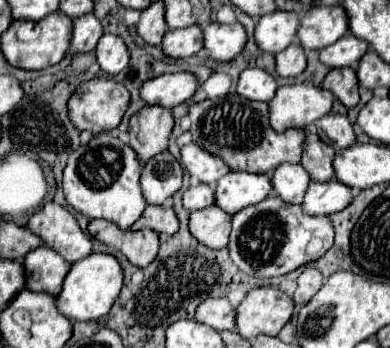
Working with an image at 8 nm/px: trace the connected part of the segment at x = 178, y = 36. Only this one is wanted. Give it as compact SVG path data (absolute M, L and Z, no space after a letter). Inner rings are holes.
M185 27L179 31L167 31L161 49L171 59L191 57L201 49L201 27Z

